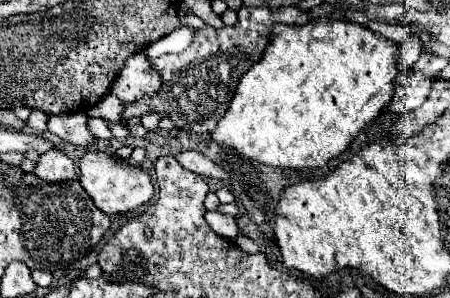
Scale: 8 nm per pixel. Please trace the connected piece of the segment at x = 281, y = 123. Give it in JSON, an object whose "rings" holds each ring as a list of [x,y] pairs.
{"rings":[[[327,18],[309,20],[307,24],[303,24],[299,28],[287,28],[287,24],[275,24],[275,28],[271,28],[271,34],[269,34],[267,52],[263,52],[259,62],[255,62],[251,66],[251,70],[245,72],[243,78],[239,80],[239,86],[237,86],[235,96],[231,100],[231,106],[225,112],[225,116],[219,120],[219,124],[213,132],[213,140],[227,144],[227,146],[233,146],[239,154],[249,156],[249,158],[257,158],[257,162],[263,162],[269,166],[279,166],[279,168],[317,168],[317,166],[323,166],[323,164],[327,164],[327,160],[345,152],[345,148],[351,144],[351,140],[357,136],[357,132],[367,122],[371,122],[391,102],[391,98],[395,94],[395,78],[397,76],[399,76],[399,44],[369,30],[367,26],[351,24],[347,20],[327,20]]]}

